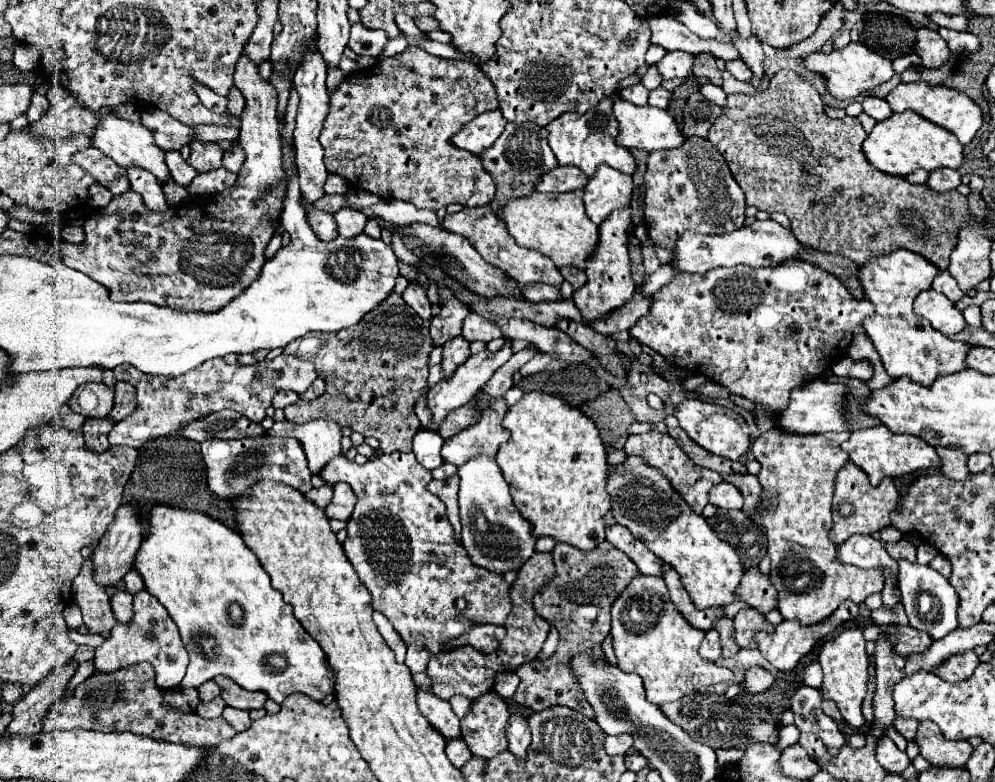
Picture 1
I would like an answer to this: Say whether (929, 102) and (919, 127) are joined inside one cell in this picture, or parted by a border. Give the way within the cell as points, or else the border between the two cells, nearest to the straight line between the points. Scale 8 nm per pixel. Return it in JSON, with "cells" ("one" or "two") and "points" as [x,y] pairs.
{"cells":"two","points":[[892,113],[903,113],[907,110],[912,110],[919,114],[919,116],[930,120],[933,124],[946,128],[957,137],[957,140]]}

